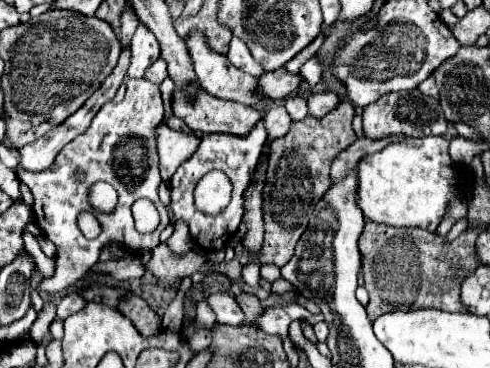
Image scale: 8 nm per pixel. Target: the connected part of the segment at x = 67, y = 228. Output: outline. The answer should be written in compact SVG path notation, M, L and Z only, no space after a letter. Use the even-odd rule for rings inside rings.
M128 79L124 101L106 103L92 119L92 125L58 153L58 157L52 163L54 169L48 167L42 173L18 173L18 179L26 183L34 195L32 211L38 227L56 245L56 273L52 277L42 277L38 285L40 293L50 295L74 285L98 261L100 249L106 241L120 243L130 251L154 249L160 243L160 233L166 227L166 223L170 223L168 211L158 199L158 185L162 179L158 173L154 127L162 119L164 103L160 87L148 79ZM76 169L82 169L86 173L86 179L82 183L76 183L72 177ZM98 181L106 181L118 191L118 205L112 213L96 211L88 203L90 187ZM140 197L150 199L160 213L160 225L152 233L138 233L134 229L130 207ZM88 209L96 215L96 219L102 225L102 233L92 241L86 239L76 225L78 213Z

